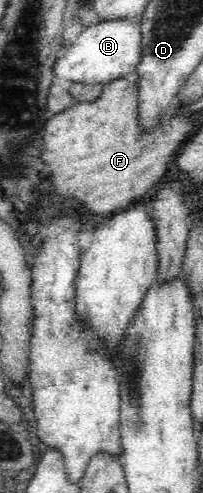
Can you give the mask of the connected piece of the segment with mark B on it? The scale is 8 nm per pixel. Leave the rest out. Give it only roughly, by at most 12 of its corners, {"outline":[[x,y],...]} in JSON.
{"outline":[[141,16],[89,25],[56,78],[107,84],[143,58]]}

